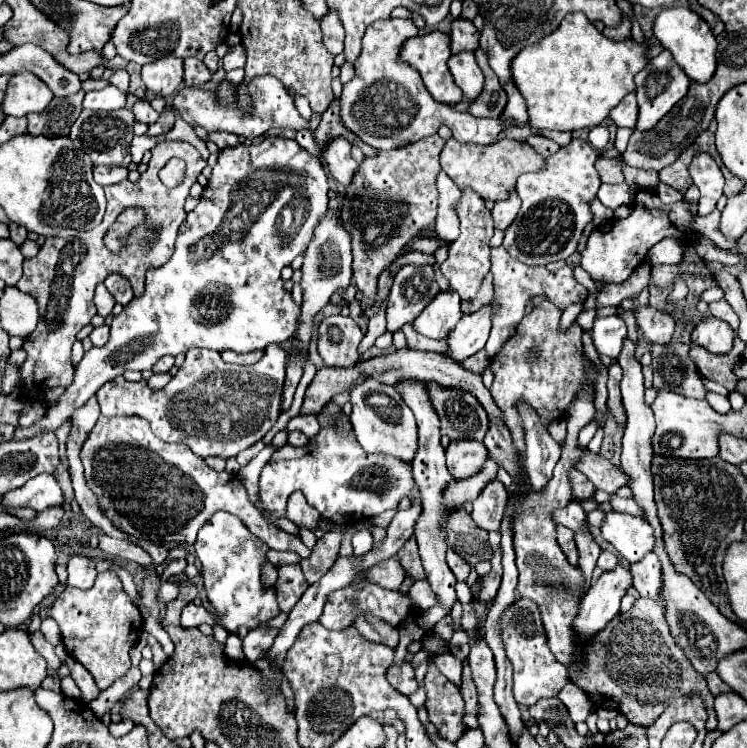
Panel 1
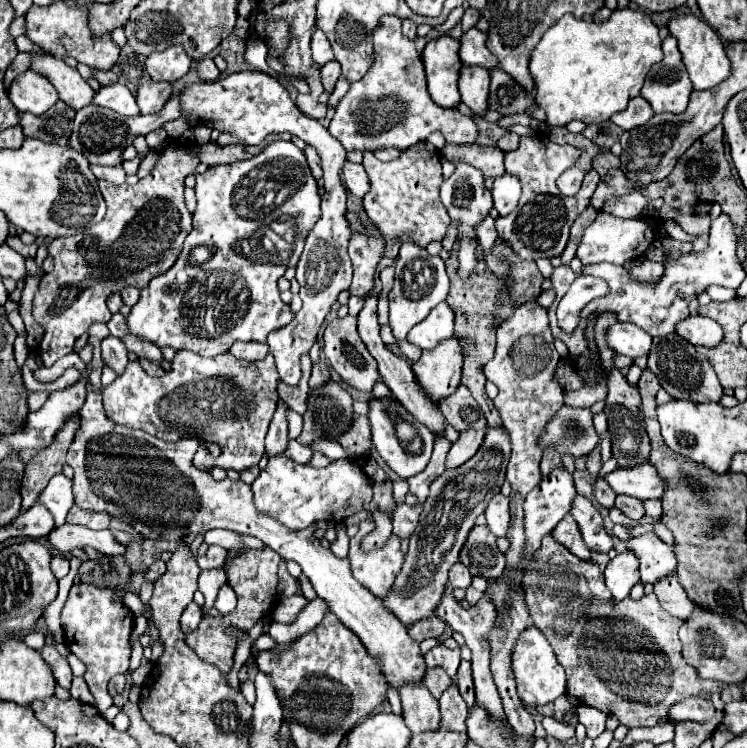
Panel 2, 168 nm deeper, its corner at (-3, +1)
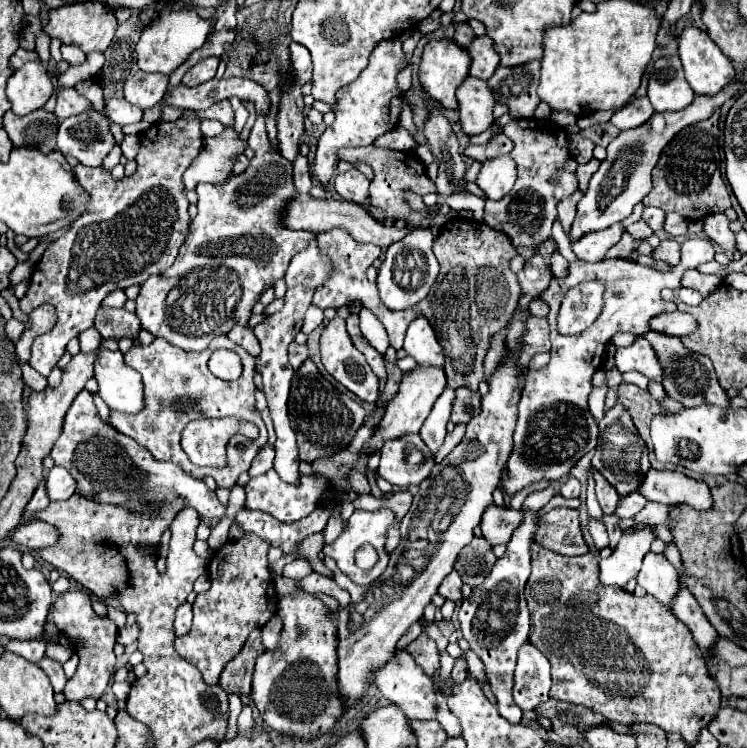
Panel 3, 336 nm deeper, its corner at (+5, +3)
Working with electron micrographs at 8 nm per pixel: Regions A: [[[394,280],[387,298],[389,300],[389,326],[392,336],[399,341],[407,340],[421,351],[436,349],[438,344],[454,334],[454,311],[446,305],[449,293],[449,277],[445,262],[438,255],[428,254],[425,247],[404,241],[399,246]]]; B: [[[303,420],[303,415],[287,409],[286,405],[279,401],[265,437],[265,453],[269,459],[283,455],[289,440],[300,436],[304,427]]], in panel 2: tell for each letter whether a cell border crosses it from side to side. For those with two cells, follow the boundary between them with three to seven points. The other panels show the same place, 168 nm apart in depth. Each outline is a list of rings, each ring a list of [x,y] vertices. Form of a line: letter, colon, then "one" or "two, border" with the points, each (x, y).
A: two, border (444, 301), (437, 304), (408, 332), (407, 339)
B: two, border (287, 409), (285, 419), (288, 423), (287, 436), (289, 439)

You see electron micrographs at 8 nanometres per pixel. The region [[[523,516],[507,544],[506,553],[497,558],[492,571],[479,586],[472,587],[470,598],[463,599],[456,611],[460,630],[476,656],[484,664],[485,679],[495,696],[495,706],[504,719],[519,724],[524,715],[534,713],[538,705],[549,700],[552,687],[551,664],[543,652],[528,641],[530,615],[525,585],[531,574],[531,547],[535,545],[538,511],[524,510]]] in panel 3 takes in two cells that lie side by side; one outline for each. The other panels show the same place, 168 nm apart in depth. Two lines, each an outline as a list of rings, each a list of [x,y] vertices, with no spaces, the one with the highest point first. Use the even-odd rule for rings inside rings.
[[[524,510],[523,516],[507,544],[506,553],[497,558],[492,571],[479,586],[472,587],[470,598],[463,599],[456,611],[460,630],[476,656],[484,664],[485,679],[495,696],[495,706],[504,719],[519,724],[525,715],[513,697],[514,671],[517,652],[528,641],[530,615],[525,598],[525,585],[531,574],[531,547],[535,545],[538,511]]]
[[[527,641],[517,652],[513,675],[513,697],[525,715],[549,700],[552,687],[551,664],[543,652]]]

